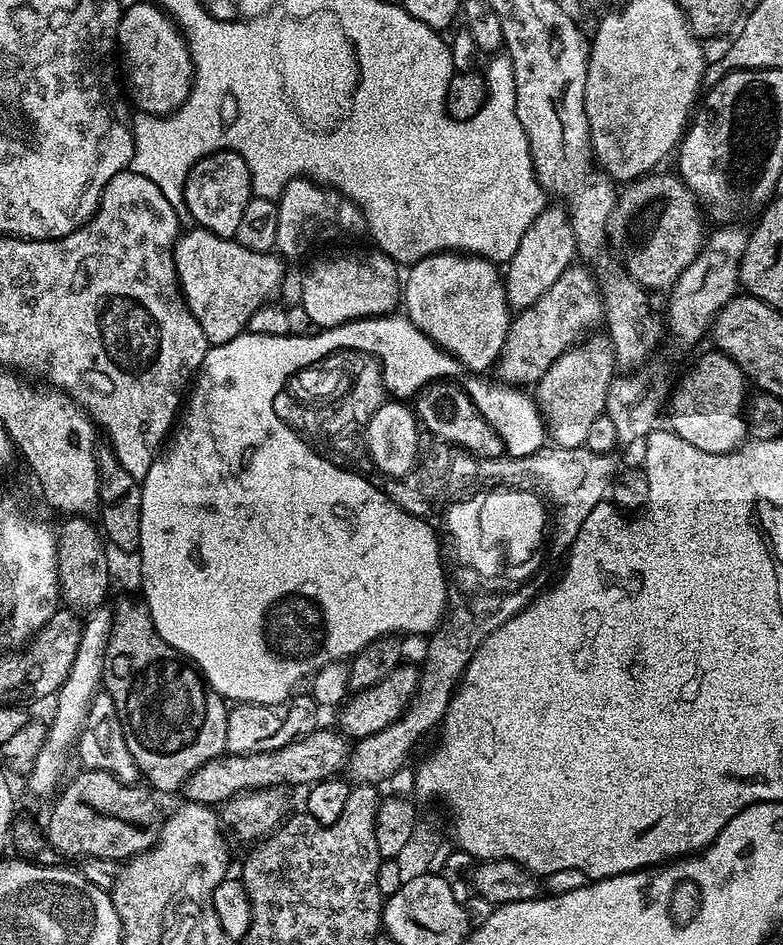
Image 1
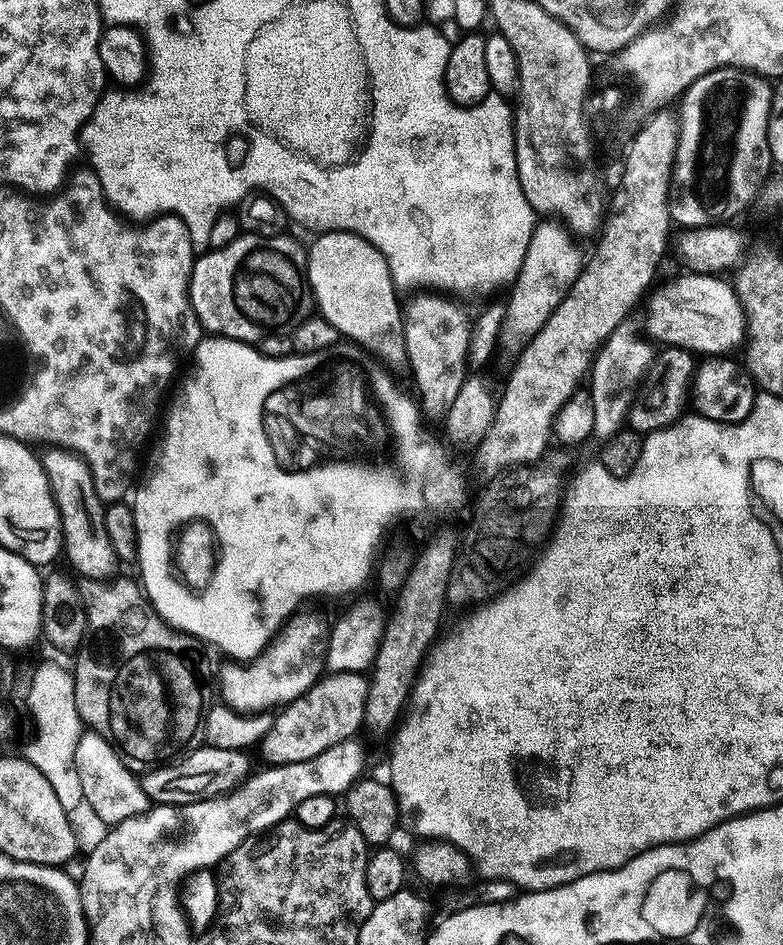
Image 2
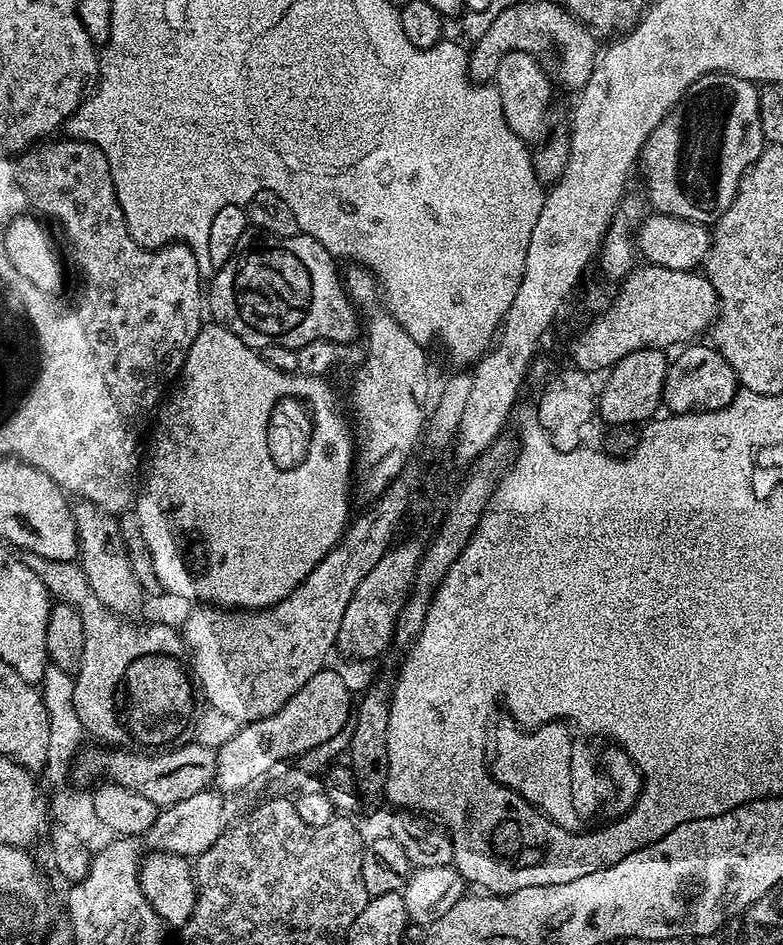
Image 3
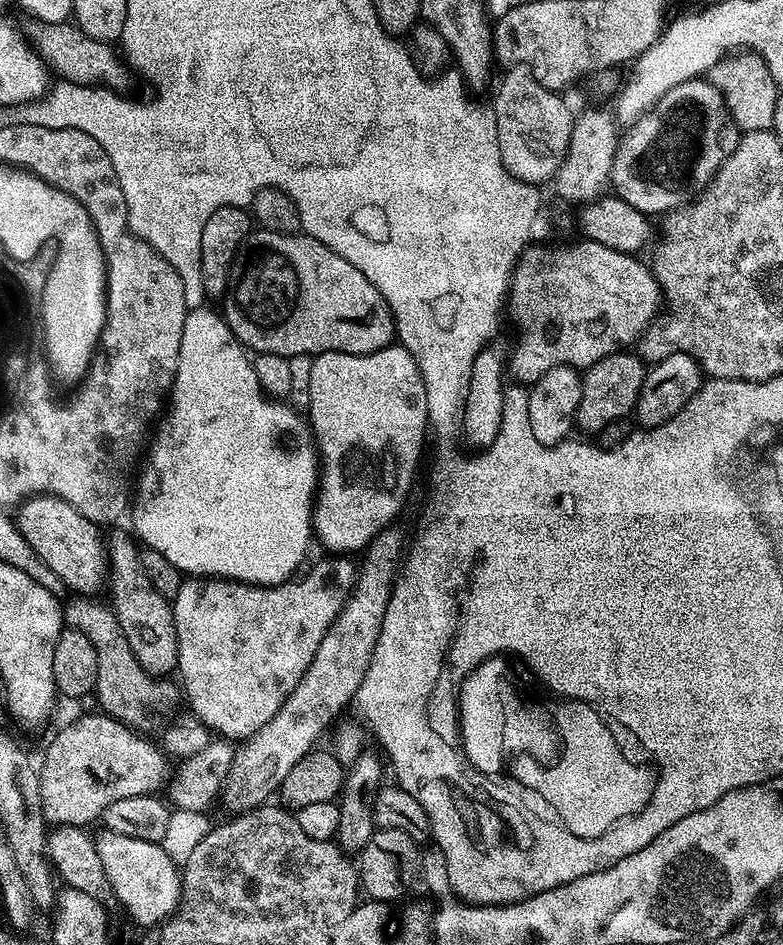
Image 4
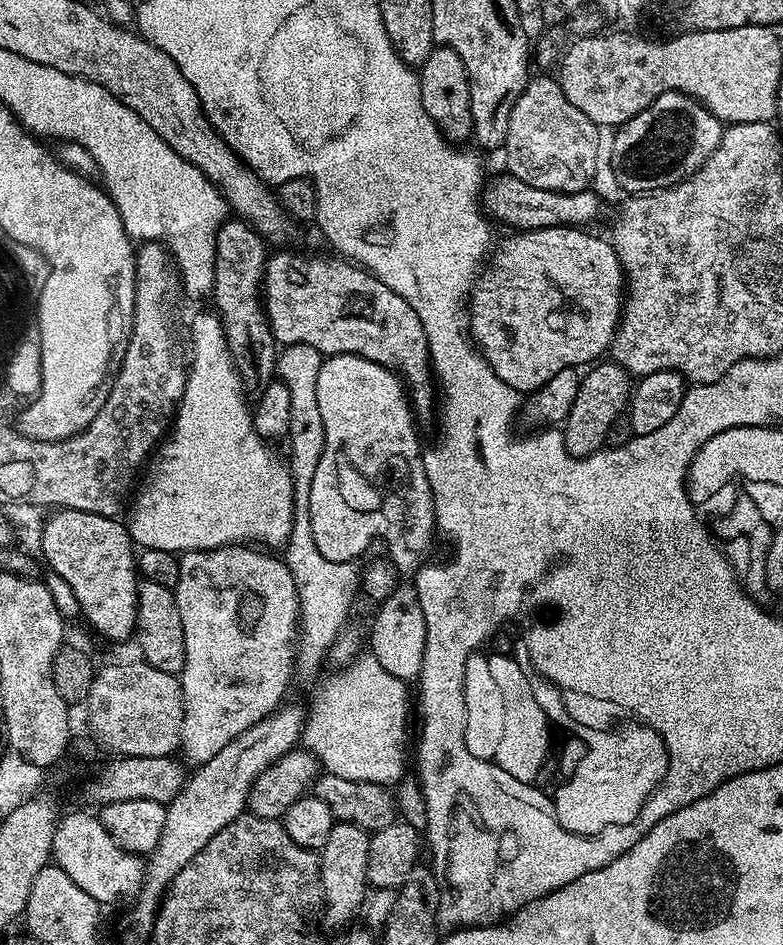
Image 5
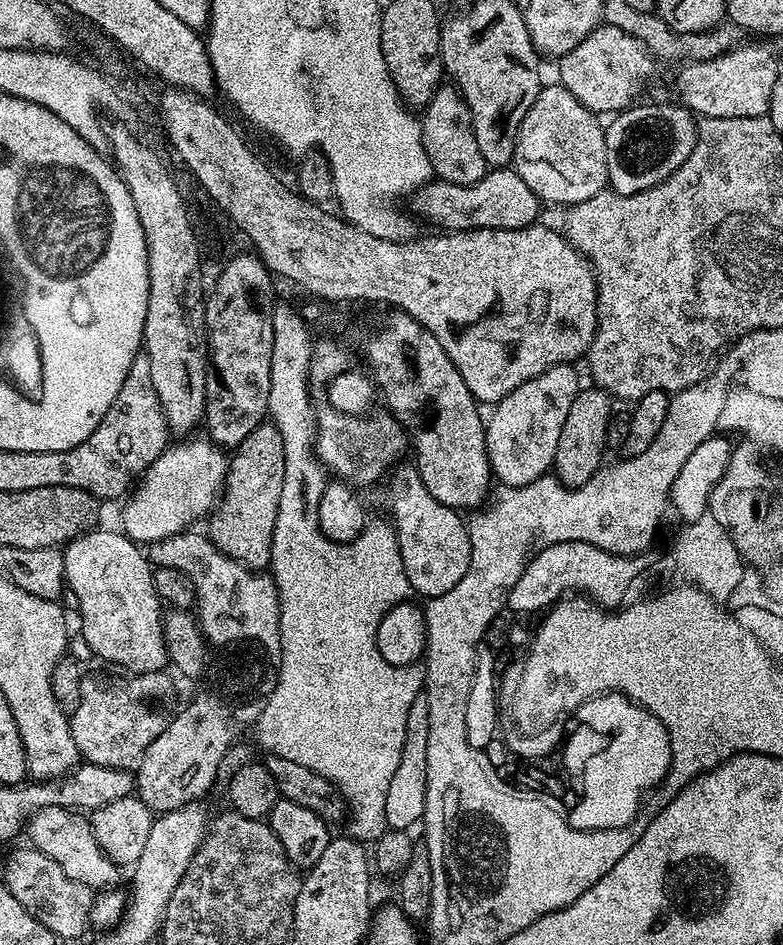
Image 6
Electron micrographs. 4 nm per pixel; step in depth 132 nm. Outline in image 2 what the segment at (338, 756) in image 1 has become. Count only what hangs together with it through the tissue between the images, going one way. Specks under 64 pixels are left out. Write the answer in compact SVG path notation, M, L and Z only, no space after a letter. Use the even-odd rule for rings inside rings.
M201 746L193 748L183 758L156 768L153 772L145 772L142 783L149 801L158 804L196 804L199 800L215 800L235 792L241 787L253 771L248 761L249 753L239 748L214 748Z

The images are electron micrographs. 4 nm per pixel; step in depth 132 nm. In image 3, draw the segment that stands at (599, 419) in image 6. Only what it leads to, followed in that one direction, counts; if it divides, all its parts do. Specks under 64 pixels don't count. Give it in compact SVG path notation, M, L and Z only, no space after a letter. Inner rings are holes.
M639 348L621 357L617 364L607 369L606 375L603 377L603 379L605 378L604 384L602 380L598 388L598 416L599 419L605 420L605 425L635 424L640 426L651 421L659 413L656 411L661 411L664 383L666 382L666 374L670 363L669 357L664 356L667 355L663 348Z

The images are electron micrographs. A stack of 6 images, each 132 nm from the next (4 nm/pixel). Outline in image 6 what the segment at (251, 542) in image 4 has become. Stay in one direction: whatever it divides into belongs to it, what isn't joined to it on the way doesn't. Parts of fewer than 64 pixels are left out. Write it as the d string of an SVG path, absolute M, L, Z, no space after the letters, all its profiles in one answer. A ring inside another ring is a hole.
M207 438L192 440L189 444L175 444L165 448L163 454L139 477L136 493L134 488L123 501L122 531L144 546L153 540L185 531L191 525L188 523L199 516L207 517L224 486L226 456L217 445Z

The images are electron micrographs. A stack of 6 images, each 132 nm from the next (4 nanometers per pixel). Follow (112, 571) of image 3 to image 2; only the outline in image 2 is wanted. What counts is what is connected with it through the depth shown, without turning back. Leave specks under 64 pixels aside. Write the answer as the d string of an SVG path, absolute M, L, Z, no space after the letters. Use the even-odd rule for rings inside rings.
M48 446L42 452L44 473L50 482L50 490L54 502L58 506L60 525L64 531L63 555L84 575L85 581L103 580L111 577L118 567L114 554L114 546L110 546L110 538L106 535L104 521L105 501L100 499L92 470L84 457L71 448Z

